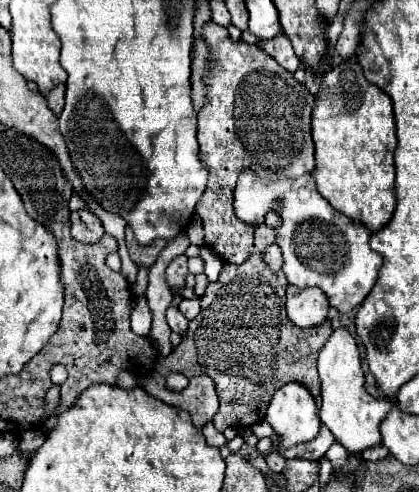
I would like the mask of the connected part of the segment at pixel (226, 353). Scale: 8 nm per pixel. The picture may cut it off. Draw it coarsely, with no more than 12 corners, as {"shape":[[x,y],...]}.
{"shape":[[255,252],[223,266],[163,376],[207,374],[219,432],[263,422],[287,382],[319,396],[331,322],[301,330]]}

